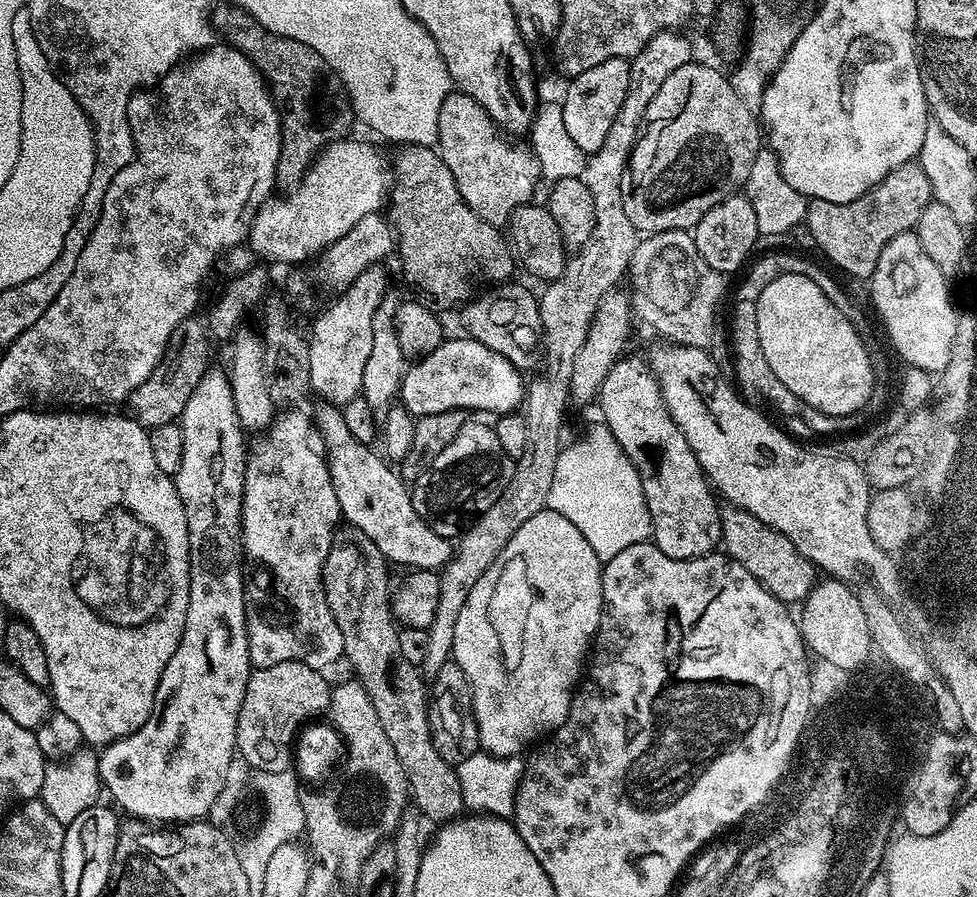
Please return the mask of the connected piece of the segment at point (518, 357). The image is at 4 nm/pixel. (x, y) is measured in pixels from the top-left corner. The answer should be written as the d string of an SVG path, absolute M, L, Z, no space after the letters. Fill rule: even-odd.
M516 283L497 284L494 290L485 291L467 301L462 308L464 328L471 339L482 342L482 346L502 354L502 358L506 358L516 368L527 370L535 364L537 367L542 356L540 302L535 291L532 293L530 289Z

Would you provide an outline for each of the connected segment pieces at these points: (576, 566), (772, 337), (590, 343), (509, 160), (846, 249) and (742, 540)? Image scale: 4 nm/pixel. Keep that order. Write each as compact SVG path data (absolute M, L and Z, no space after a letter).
M545 507L543 512L534 514L534 518L522 522L522 526L518 526L518 530L514 530L514 534L506 542L504 549L494 558L491 566L484 571L482 578L478 578L478 582L474 582L474 586L466 598L466 606L462 606L462 614L458 614L458 623L454 625L451 659L456 661L462 674L466 674L466 682L472 691L472 713L476 719L478 738L483 751L496 757L519 755L523 753L524 747L527 749L529 746L535 745L541 738L547 737L560 728L562 722L566 722L566 718L570 714L573 695L582 676L580 659L584 655L585 659L593 647L594 637L600 630L600 615L603 609L602 562L590 546L590 542L586 542L586 538L582 538L582 530L578 530L578 526L574 526L574 522L570 522L570 518L558 514L553 508Z
M782 274L774 278L774 282L770 282L770 286L766 286L766 290L762 290L755 301L762 351L786 390L802 398L802 402L835 416L854 414L873 399L872 387L876 384L878 373L873 367L871 354L855 326L826 298L817 283L802 274Z
M613 290L608 292L592 315L586 340L582 342L582 350L578 350L578 358L574 358L574 370L570 377L570 396L573 401L588 404L597 399L600 387L606 374L616 365L617 360L625 355L624 343L628 340L628 330L634 325L632 301L627 291Z
M459 90L449 92L438 114L438 134L438 151L442 162L450 166L454 182L458 182L458 194L462 194L466 206L470 206L478 218L490 222L490 226L503 229L514 210L535 197L532 195L536 187L542 184L536 153L527 143L509 139L474 98Z
M919 162L903 164L898 166L898 170L886 174L882 183L875 184L866 194L854 198L854 202L826 202L825 200L809 199L807 201L806 227L808 226L808 232L812 235L813 242L842 271L849 272L852 276L871 278L874 274L874 266L878 266L878 258L882 254L886 242L890 242L890 238L898 238L898 234L913 231L922 210L926 210L926 206L933 203L933 200L930 178L926 178L926 170L922 170Z
M725 503L720 509L720 538L722 548L733 560L737 560L774 598L778 598L786 605L796 606L804 601L818 583L818 569L811 564L804 555L778 530L766 526L754 514L745 508L736 508Z

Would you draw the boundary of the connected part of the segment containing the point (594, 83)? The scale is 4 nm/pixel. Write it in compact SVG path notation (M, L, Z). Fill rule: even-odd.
M623 56L606 58L606 62L598 62L598 66L590 66L590 70L567 81L568 89L565 90L564 101L559 107L562 110L562 122L566 122L566 130L570 138L574 138L574 146L578 146L578 150L591 154L606 142L606 134L622 110L622 102L626 102L631 69L631 63Z

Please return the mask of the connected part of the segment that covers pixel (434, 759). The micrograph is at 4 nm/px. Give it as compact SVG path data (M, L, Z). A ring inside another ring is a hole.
M379 554L372 556L332 556L324 557L324 593L326 602L332 611L334 622L340 627L340 642L342 656L348 659L353 668L355 677L364 685L370 694L370 702L374 706L374 714L382 722L382 730L386 730L386 738L394 746L394 752L402 763L407 776L409 795L413 805L420 812L437 824L447 823L457 819L464 810L464 799L461 794L461 784L457 780L455 767L448 764L434 747L432 741L432 727L428 721L429 689L419 667L402 655L398 647L398 634L400 628L392 614L390 605L390 587L388 588L389 561Z

